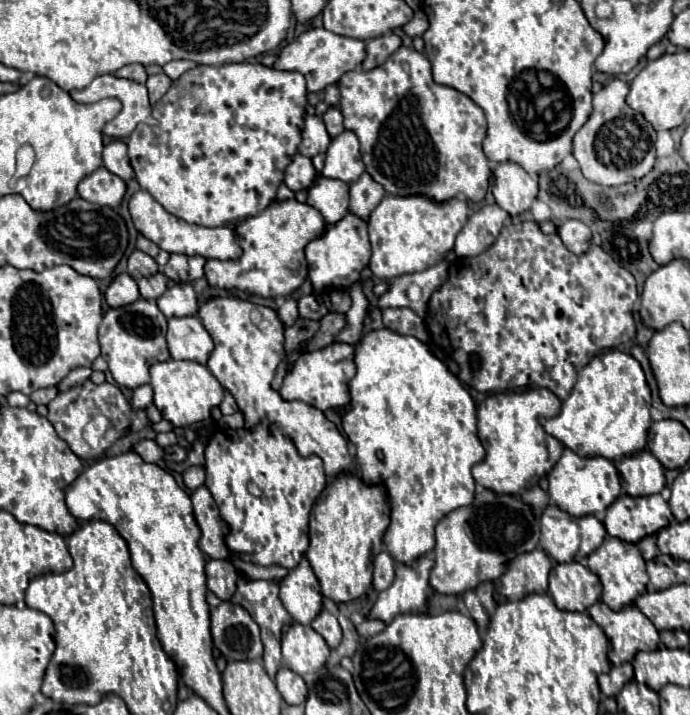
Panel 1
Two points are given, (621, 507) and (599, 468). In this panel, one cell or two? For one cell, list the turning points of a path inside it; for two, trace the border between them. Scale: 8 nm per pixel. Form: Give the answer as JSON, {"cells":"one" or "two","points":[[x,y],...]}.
{"cells":"two","points":[[603,521],[608,506],[610,506],[610,504],[612,504],[612,502],[614,502],[616,498],[619,498],[621,495],[623,495],[623,493]]}

